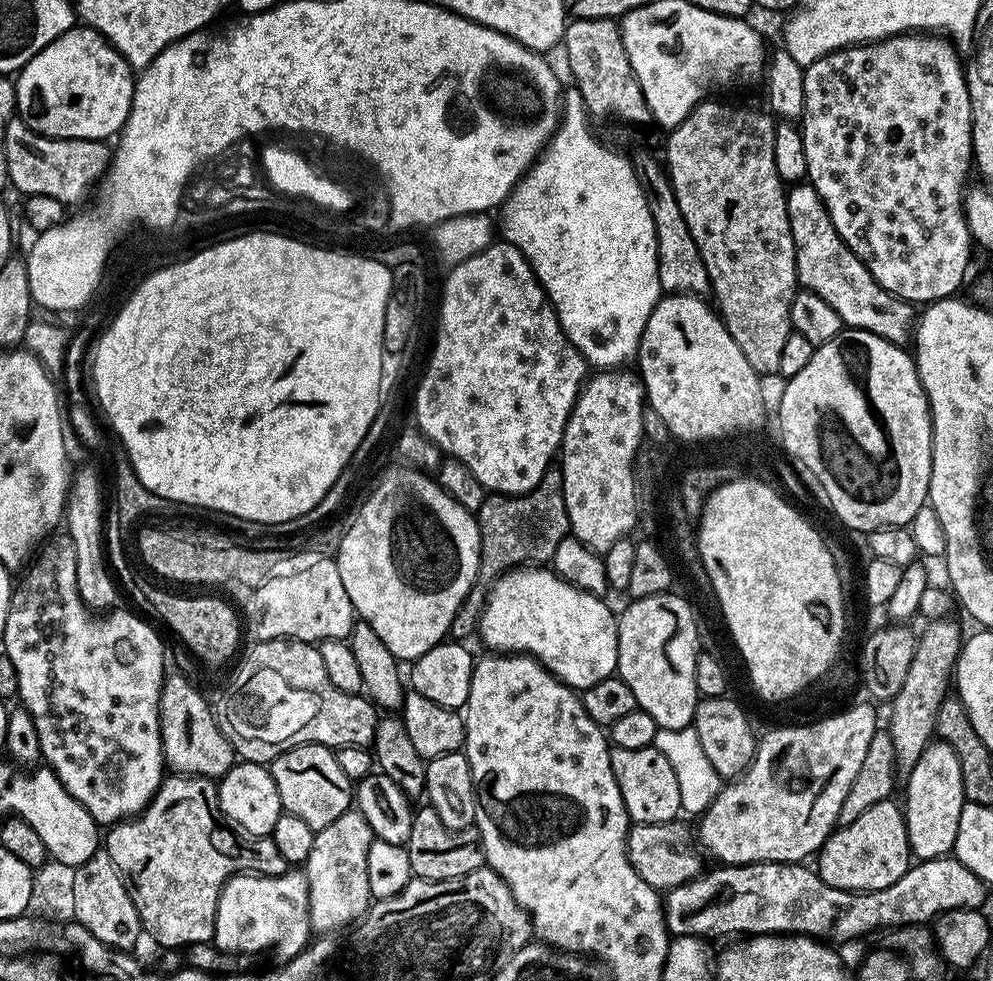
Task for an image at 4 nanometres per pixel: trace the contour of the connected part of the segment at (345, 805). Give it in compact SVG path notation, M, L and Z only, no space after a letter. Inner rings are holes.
M299 744L297 748L288 748L271 761L270 771L278 786L281 809L298 814L298 818L314 830L330 826L334 818L353 807L353 781L336 761L336 752L325 744Z

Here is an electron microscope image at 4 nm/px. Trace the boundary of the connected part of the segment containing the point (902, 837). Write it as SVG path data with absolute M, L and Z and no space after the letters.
M889 798L870 806L862 818L837 827L818 853L818 873L821 879L832 887L850 892L874 892L897 882L910 867L910 849L908 846L908 827L904 824L904 813L899 803Z

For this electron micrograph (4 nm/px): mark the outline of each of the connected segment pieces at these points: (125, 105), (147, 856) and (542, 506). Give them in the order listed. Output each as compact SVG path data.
M87 26L66 30L20 69L14 80L19 119L56 140L103 140L115 137L130 114L136 89L134 69L101 32Z
M169 775L148 807L131 820L121 820L106 832L106 850L114 858L131 893L145 933L160 943L161 949L183 949L190 944L207 944L216 929L216 907L225 882L237 874L280 876L290 865L282 858L271 836L250 834L222 810L217 785L203 776Z
M559 467L548 469L540 485L522 496L485 495L478 513L480 522L480 571L479 579L497 580L511 568L544 566L551 561L558 542L570 535L564 483Z

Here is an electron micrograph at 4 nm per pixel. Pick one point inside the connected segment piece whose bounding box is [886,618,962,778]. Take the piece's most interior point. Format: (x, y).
(912, 724)

